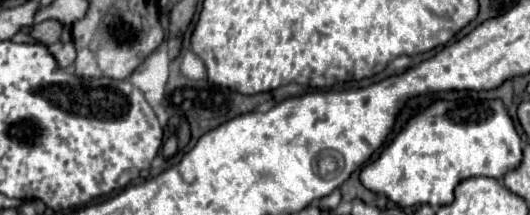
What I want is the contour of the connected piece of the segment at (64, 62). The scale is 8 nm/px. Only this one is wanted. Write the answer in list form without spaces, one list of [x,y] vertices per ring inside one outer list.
[[[61,42],[51,44],[51,46],[49,46],[49,52],[55,56],[59,68],[63,68],[63,70],[65,70],[65,68],[71,68],[73,62],[75,62],[75,48],[73,48],[71,42],[69,42],[69,44],[61,44]]]

